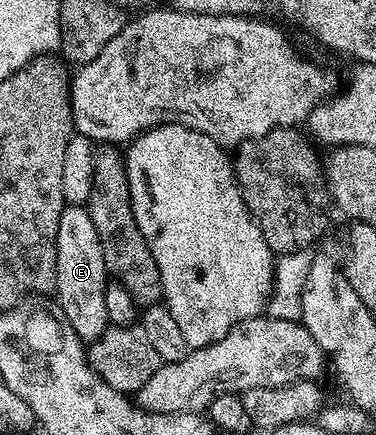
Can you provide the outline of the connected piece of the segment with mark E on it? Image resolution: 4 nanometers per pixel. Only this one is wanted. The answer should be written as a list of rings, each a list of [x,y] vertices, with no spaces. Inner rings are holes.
[[[64,205],[59,211],[59,226],[55,242],[56,282],[53,298],[59,301],[58,313],[63,321],[75,329],[75,334],[84,343],[90,344],[100,338],[109,328],[105,316],[105,288],[109,275],[105,268],[103,245],[93,228],[86,205]]]

